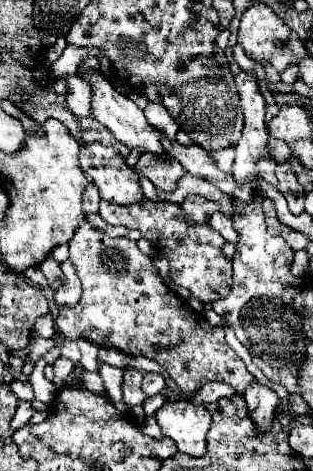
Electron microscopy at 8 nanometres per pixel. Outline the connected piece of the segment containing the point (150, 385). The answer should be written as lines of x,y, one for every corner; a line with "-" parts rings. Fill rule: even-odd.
151,372
143,376
143,392
145,392
147,396
159,394
163,388
165,388
165,378
163,378
163,376
151,374

